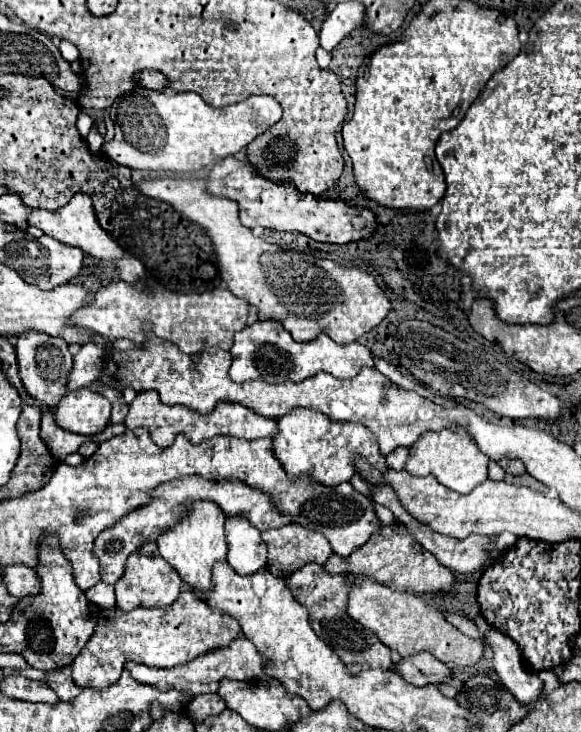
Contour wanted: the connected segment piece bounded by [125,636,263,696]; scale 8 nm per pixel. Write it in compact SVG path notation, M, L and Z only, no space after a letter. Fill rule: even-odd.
M239 636L229 646L215 648L215 650L211 650L207 654L201 654L195 660L189 660L187 664L181 664L181 666L175 666L175 668L159 670L159 668L143 666L139 662L125 662L125 668L131 672L131 676L137 682L155 686L161 692L175 688L175 690L185 690L191 696L197 696L197 694L205 694L205 692L215 692L223 678L229 678L229 680L253 680L253 678L259 678L263 674L263 660L259 658L259 652L255 650L255 646L247 638Z

